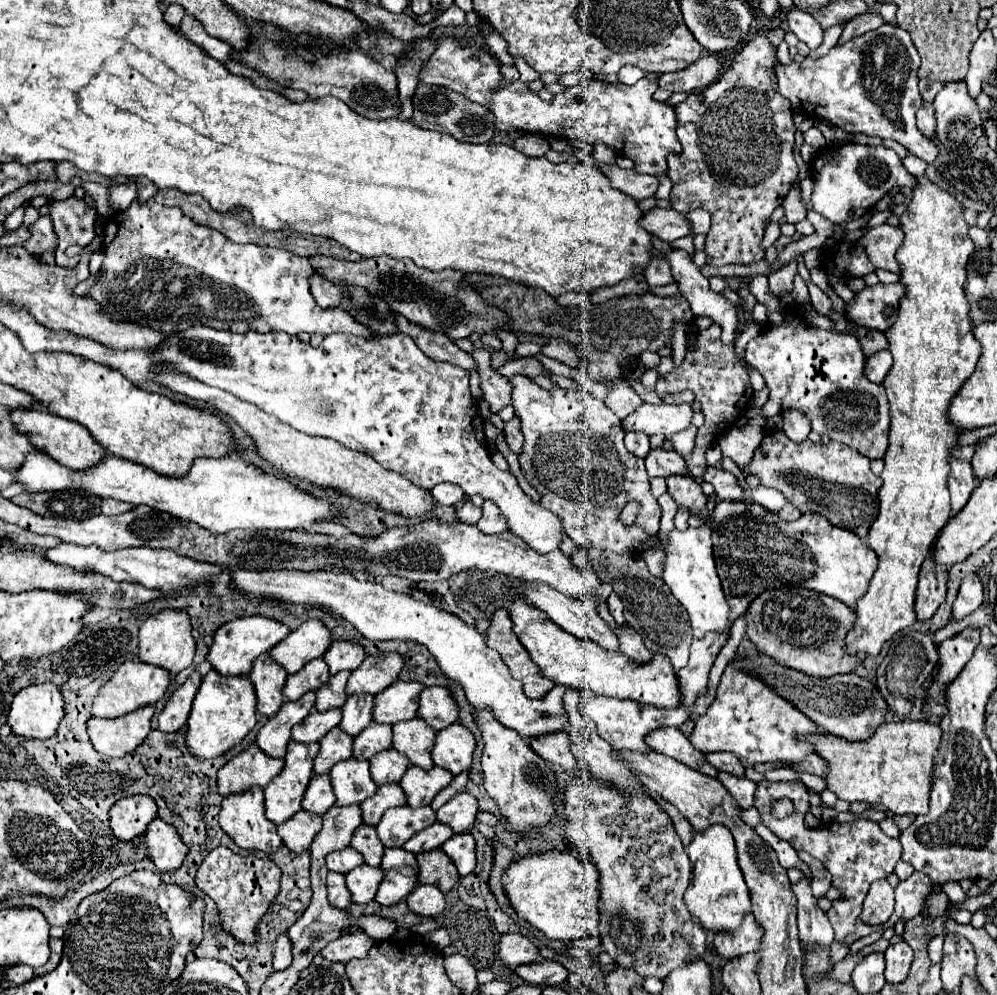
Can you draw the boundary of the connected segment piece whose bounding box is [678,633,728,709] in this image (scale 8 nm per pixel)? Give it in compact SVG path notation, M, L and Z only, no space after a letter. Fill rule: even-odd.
M726 633L706 635L704 639L694 639L690 647L690 661L684 669L678 671L678 687L682 693L682 705L692 709L696 699L708 691L708 675L714 665L716 655L726 643Z

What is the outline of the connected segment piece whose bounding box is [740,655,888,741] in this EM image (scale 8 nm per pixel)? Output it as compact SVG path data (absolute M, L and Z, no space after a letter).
M760 655L758 659L754 657L744 657L740 663L746 671L756 673L760 679L770 683L770 687L776 689L778 695L782 695L786 701L790 701L794 707L798 707L804 715L808 715L818 727L828 731L830 735L848 739L848 741L864 741L870 739L880 727L880 723L886 721L886 711L888 705L884 703L884 697L880 695L880 689L870 681L864 679L856 673L846 673L846 675L836 675L828 679L816 679L808 677L796 669L788 669L768 655Z

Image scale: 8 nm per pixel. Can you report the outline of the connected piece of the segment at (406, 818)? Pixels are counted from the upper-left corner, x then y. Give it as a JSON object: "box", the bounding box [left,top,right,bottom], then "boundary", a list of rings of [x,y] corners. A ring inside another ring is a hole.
{"box":[376,807,436,847],"boundary":[[[392,807],[376,825],[378,837],[384,847],[404,847],[404,843],[418,831],[430,827],[436,821],[436,811],[428,807]]]}

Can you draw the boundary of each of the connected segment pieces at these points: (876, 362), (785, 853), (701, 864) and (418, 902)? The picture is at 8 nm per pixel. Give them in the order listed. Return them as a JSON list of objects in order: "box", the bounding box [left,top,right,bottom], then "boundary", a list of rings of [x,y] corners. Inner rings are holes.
[{"box":[866,349,892,383],"boundary":[[[888,349],[870,355],[866,361],[866,377],[874,383],[882,383],[884,375],[888,375],[890,369],[892,369],[892,355]]]},{"box":[754,824,812,878],"boundary":[[[763,824],[754,827],[754,830],[776,851],[778,861],[780,861],[780,865],[782,865],[784,869],[792,869],[792,867],[794,867],[794,869],[800,869],[807,878],[812,877],[808,865],[798,857],[796,849],[794,849],[790,843],[786,843],[786,841],[782,841],[780,837],[776,837],[774,833],[770,833]]]},{"box":[684,825,752,933],"boundary":[[[714,825],[702,833],[694,833],[694,839],[686,847],[686,853],[692,863],[692,881],[684,893],[684,901],[692,919],[696,919],[702,929],[712,933],[738,931],[742,927],[744,915],[752,911],[752,901],[738,867],[732,833],[724,825]]]},{"box":[406,883,444,917],"boundary":[[[418,883],[414,891],[406,899],[410,911],[426,917],[436,917],[444,909],[444,895],[440,895],[440,889],[432,885]]]}]

